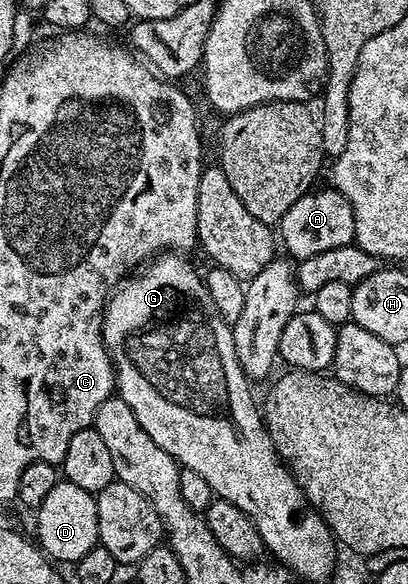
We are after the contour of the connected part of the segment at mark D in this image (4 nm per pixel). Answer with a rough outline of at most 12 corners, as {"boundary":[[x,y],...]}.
{"boundary":[[57,480],[35,541],[74,564],[99,543],[96,495]]}

